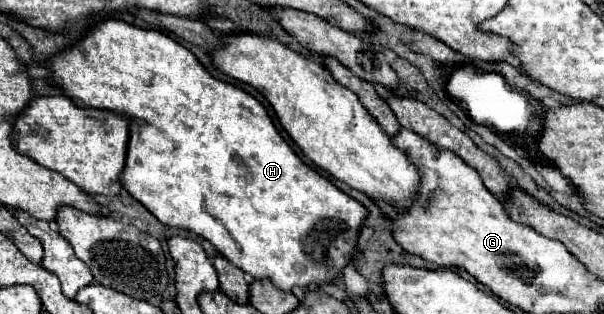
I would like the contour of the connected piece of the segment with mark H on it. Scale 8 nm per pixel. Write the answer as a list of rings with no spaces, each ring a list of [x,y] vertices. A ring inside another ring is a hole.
[[[107,18],[97,24],[93,24],[87,34],[71,48],[57,52],[47,60],[47,70],[51,74],[51,82],[59,88],[63,88],[65,96],[71,96],[75,106],[83,108],[103,108],[111,110],[115,114],[121,114],[129,120],[129,144],[127,144],[127,160],[125,168],[119,176],[123,188],[137,200],[141,202],[157,220],[165,226],[175,226],[175,228],[185,228],[195,232],[197,236],[209,240],[233,266],[237,266],[243,272],[249,272],[253,278],[269,278],[277,288],[281,290],[291,290],[293,286],[301,288],[313,288],[327,284],[335,278],[341,276],[341,270],[349,264],[349,260],[355,256],[355,240],[359,236],[359,228],[363,218],[367,216],[365,206],[361,206],[357,200],[341,192],[337,186],[333,186],[327,178],[319,176],[313,168],[301,162],[297,154],[293,154],[291,146],[279,136],[275,130],[267,110],[247,92],[243,92],[237,86],[225,84],[217,78],[213,78],[201,64],[199,60],[181,44],[171,40],[167,34],[159,30],[145,30],[137,28],[133,24],[127,24],[125,20],[117,18]]]

